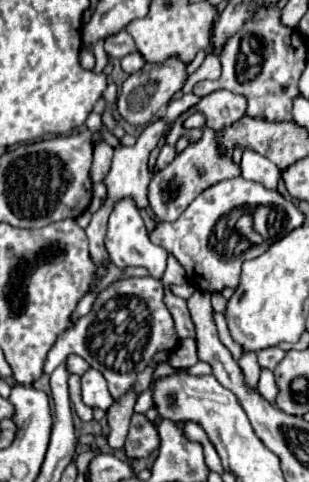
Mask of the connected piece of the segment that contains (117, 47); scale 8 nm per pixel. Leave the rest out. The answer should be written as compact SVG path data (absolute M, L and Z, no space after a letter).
M120 30L112 36L106 38L106 44L104 44L104 50L110 58L118 58L122 60L126 54L134 52L136 50L136 44L134 44L134 38L126 32L126 30Z

